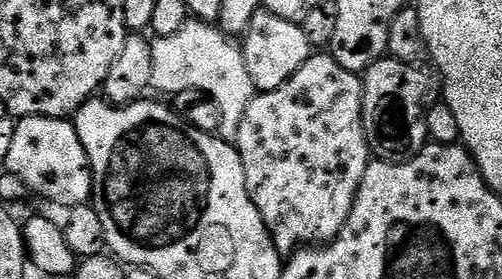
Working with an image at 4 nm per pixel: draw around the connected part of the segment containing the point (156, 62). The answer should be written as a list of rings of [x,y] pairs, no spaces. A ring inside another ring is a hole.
[[[189,18],[175,34],[158,36],[152,41],[152,91],[202,92],[200,95],[212,100],[219,110],[221,139],[236,141],[239,122],[243,122],[243,114],[255,95],[251,74],[247,74],[247,62],[241,50],[242,45],[226,36],[216,23]]]

